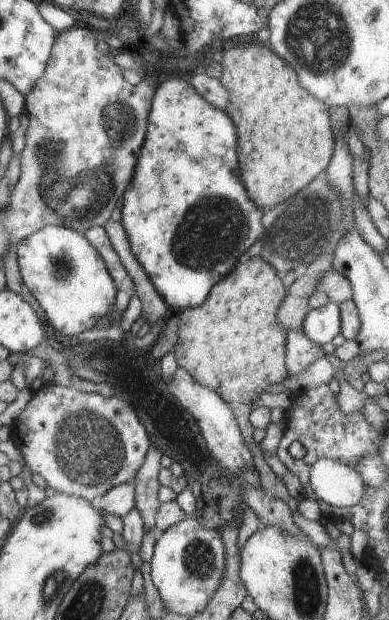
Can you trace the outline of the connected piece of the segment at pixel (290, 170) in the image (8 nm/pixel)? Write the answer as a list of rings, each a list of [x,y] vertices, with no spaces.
[[[245,44],[221,51],[223,57],[218,61],[223,66],[223,74],[220,82],[230,91],[225,112],[237,130],[237,155],[243,185],[251,201],[267,210],[285,203],[328,168],[334,154],[331,114],[323,102],[317,101],[309,90],[301,86],[295,70],[266,44],[263,47]]]

